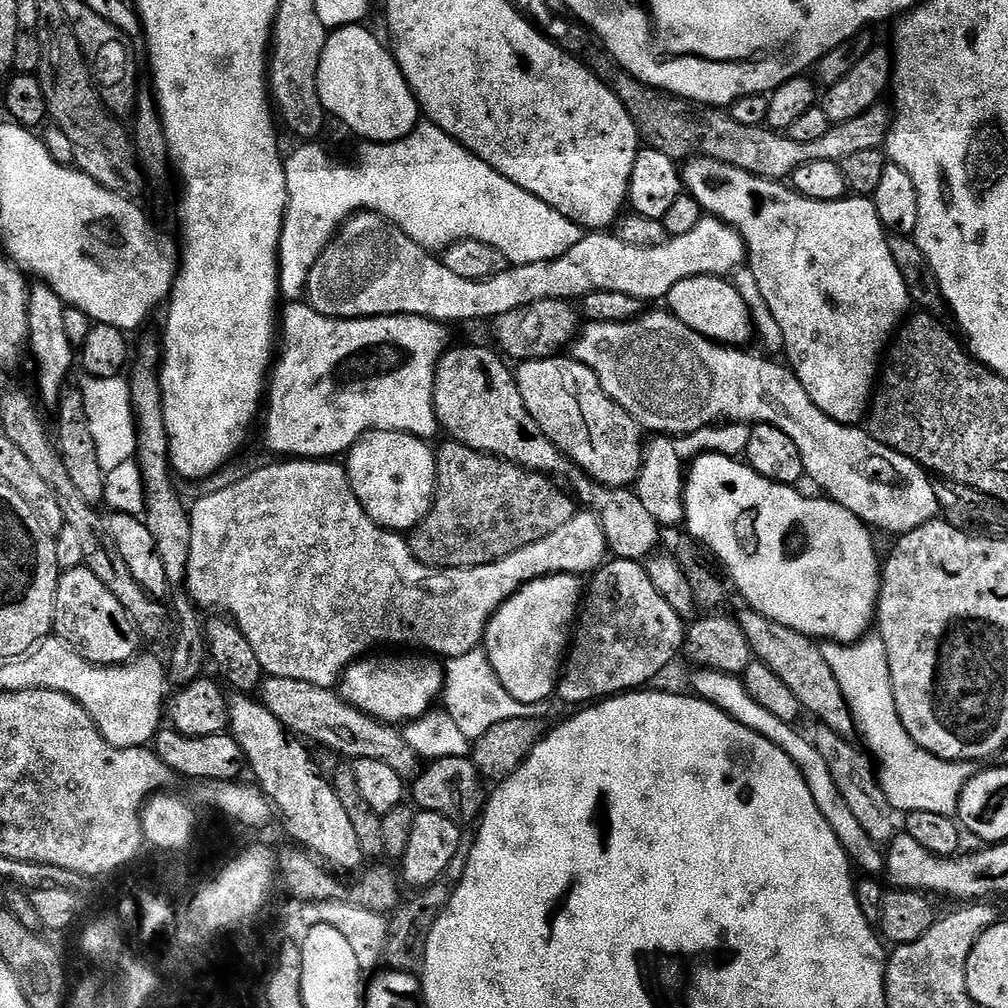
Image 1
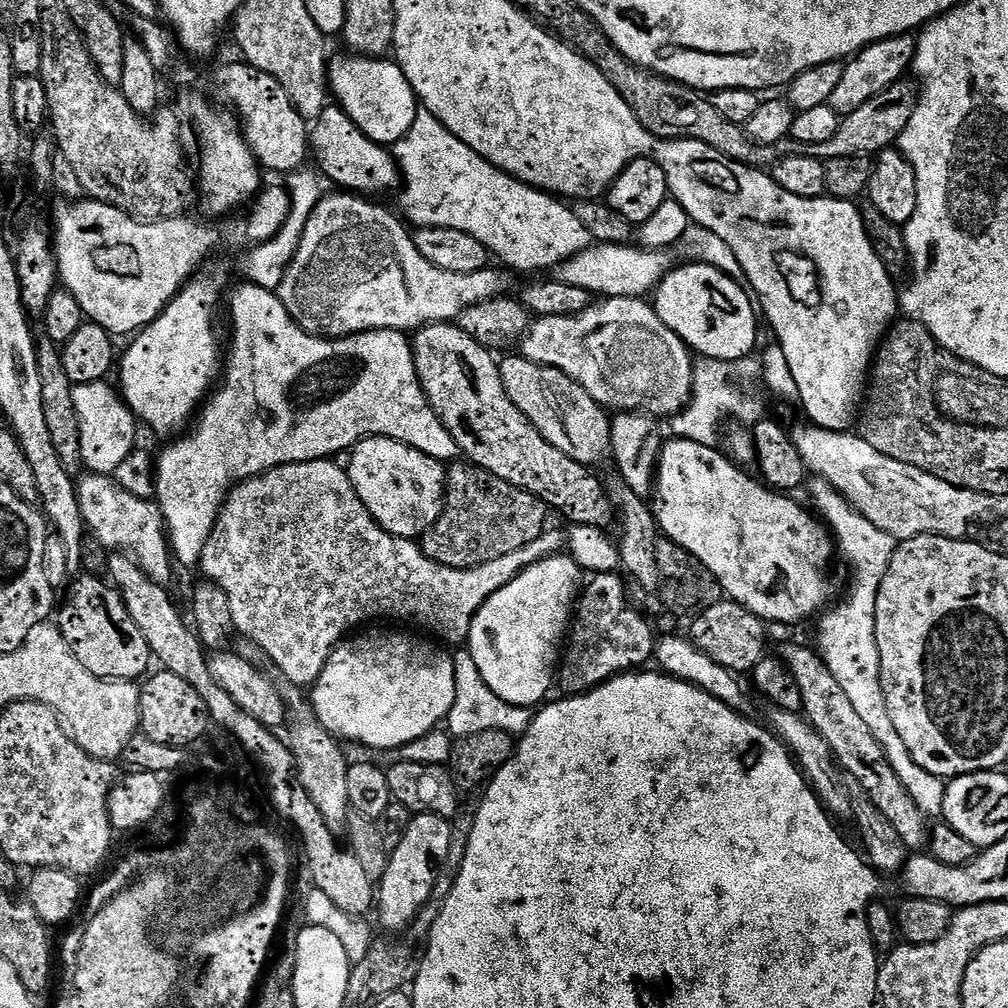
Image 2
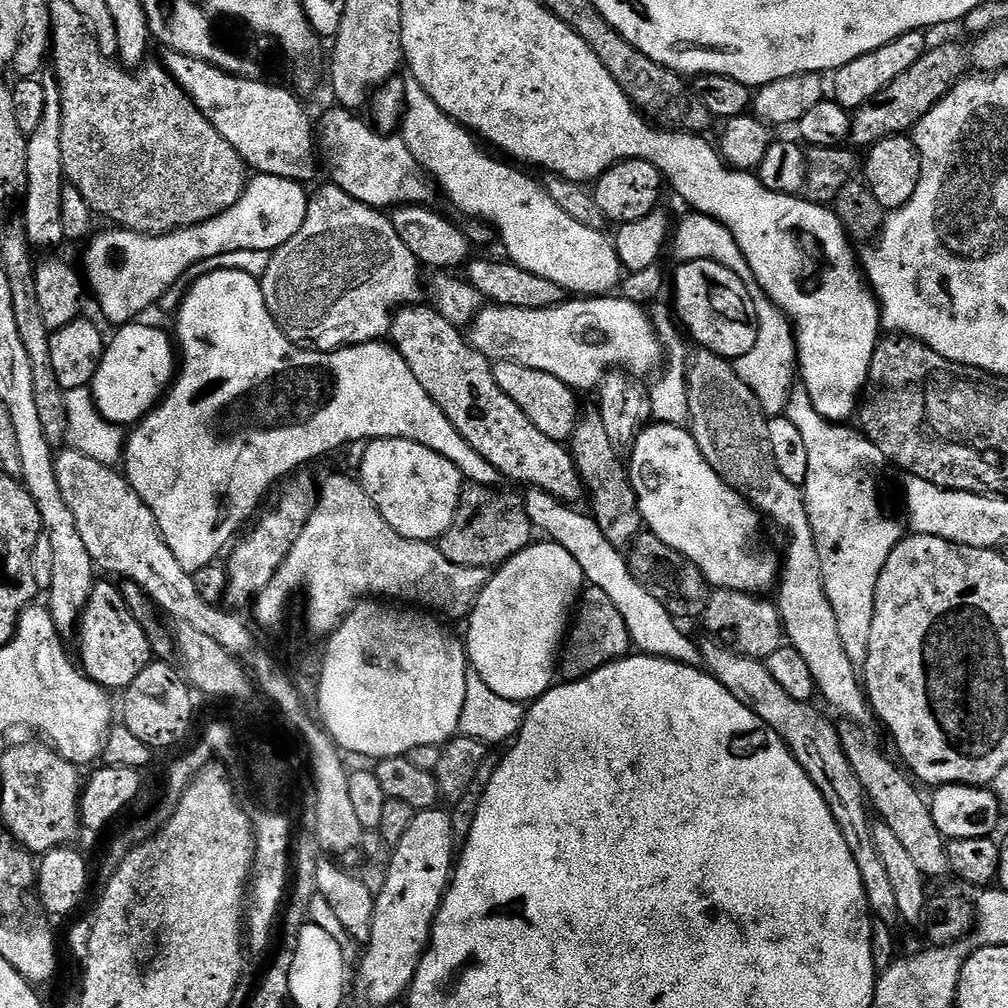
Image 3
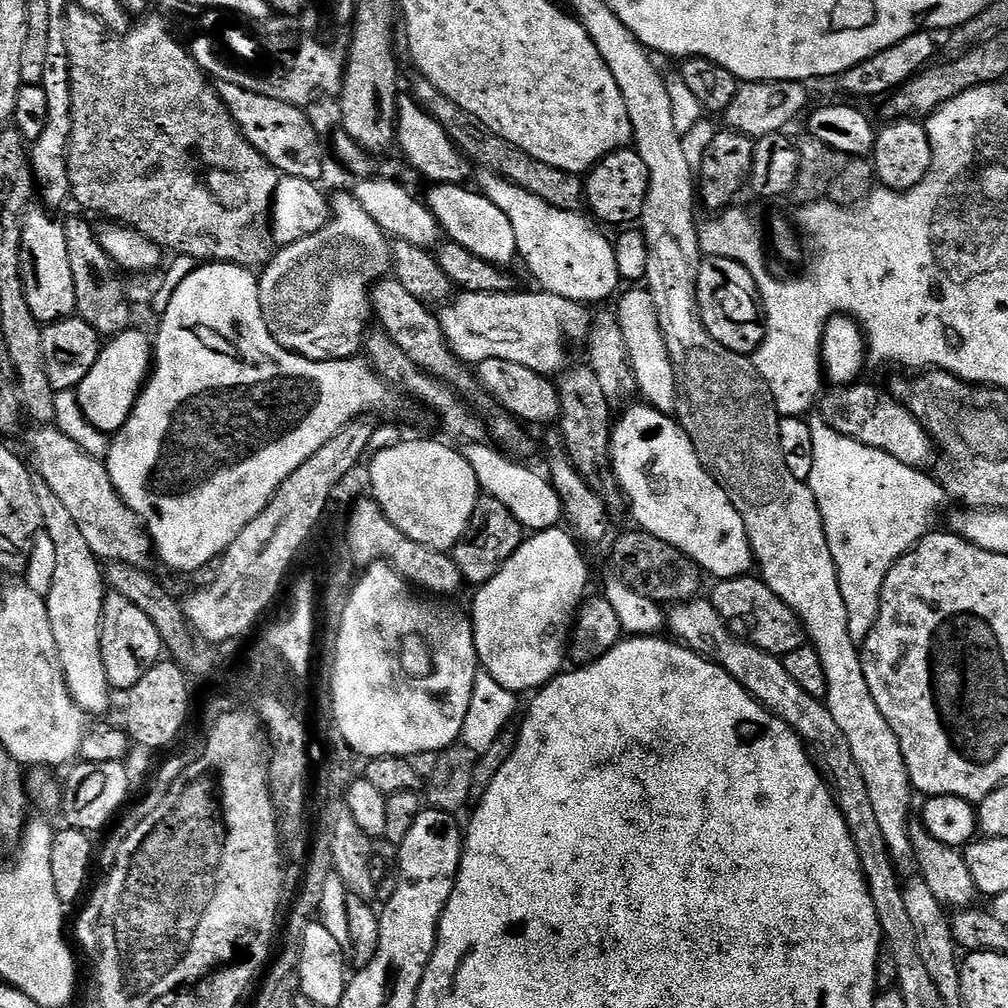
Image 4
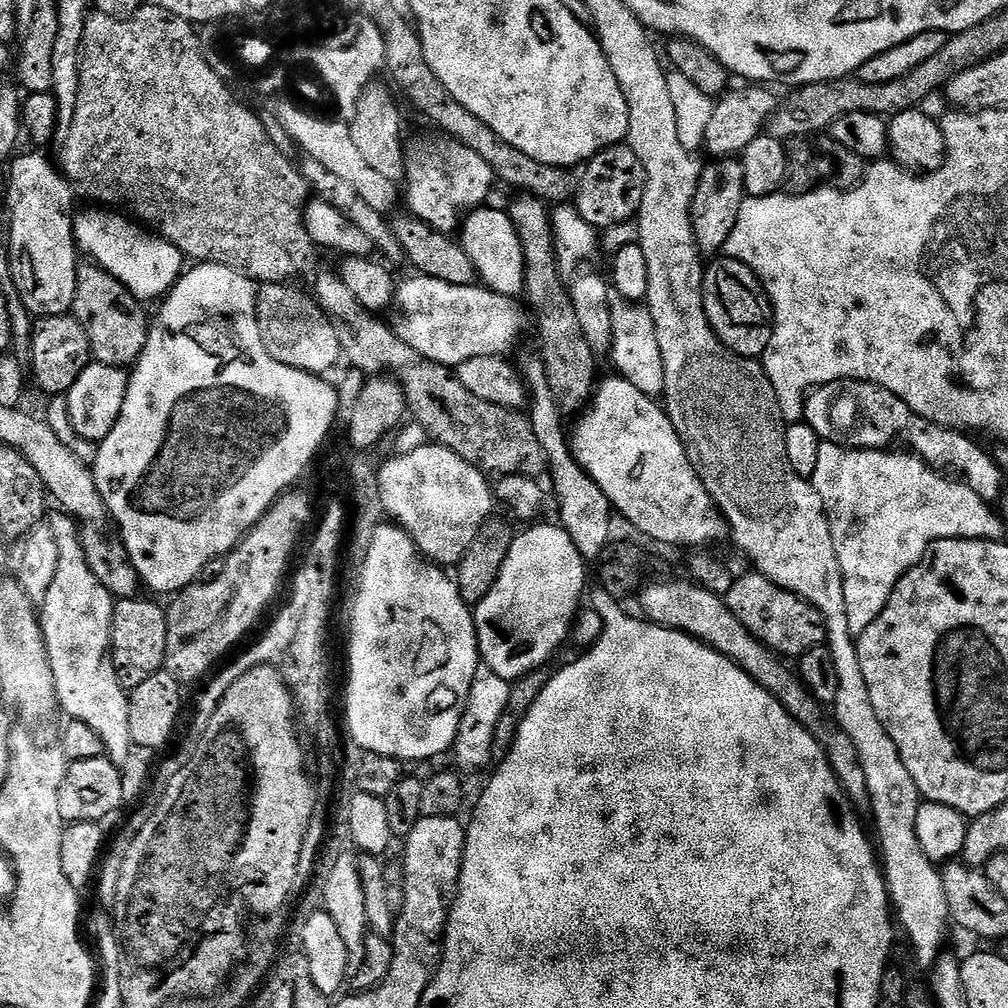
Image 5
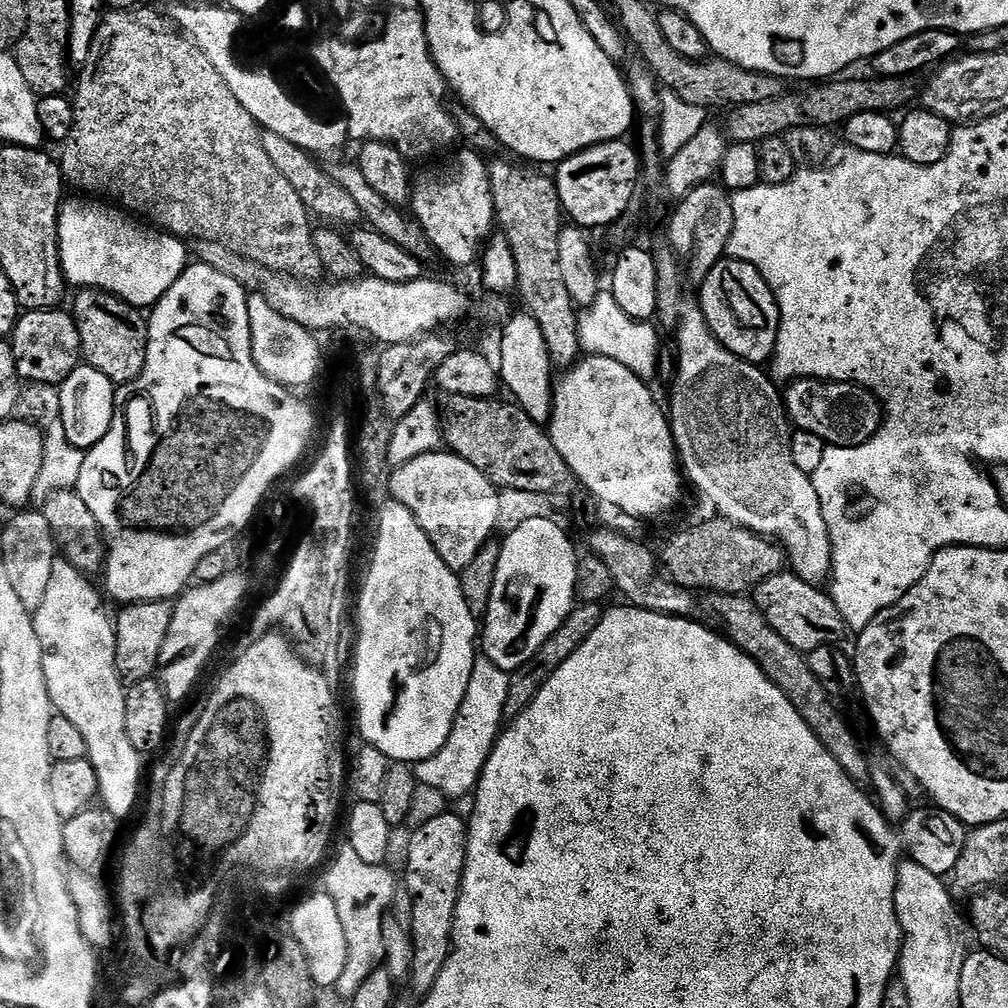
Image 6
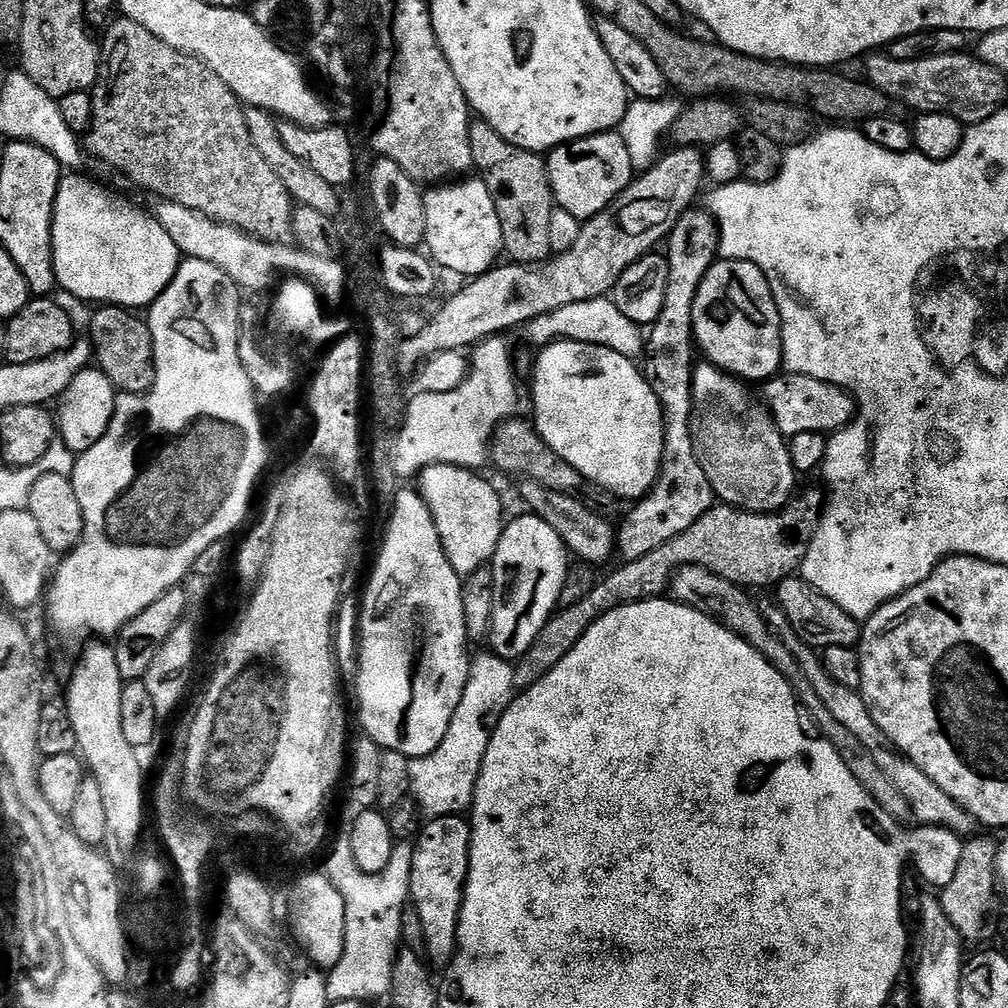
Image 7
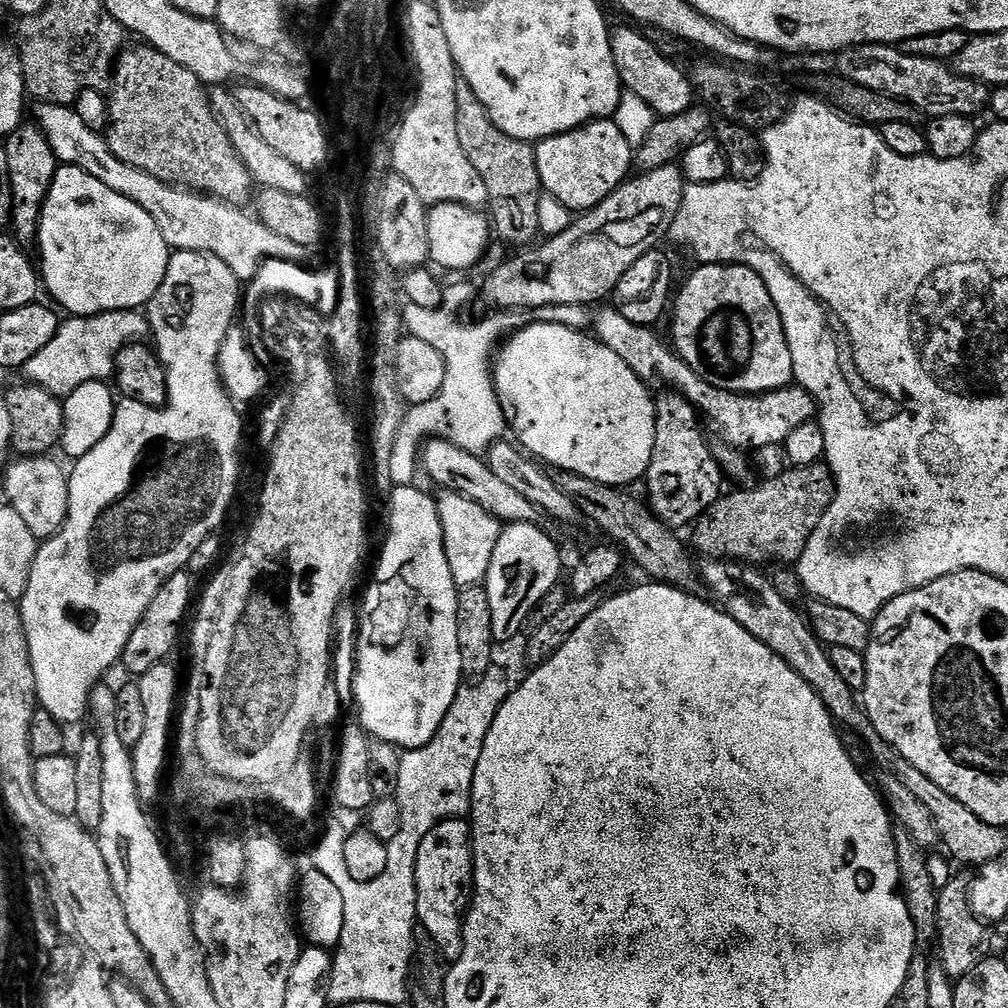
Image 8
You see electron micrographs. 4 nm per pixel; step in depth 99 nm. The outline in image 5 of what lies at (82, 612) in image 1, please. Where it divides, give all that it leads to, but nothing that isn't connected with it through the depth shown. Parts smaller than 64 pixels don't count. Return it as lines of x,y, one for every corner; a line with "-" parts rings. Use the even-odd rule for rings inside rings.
116,600
112,609
112,661
118,682
126,690
133,690
146,682
155,672
164,668
164,655
168,653
168,613
152,600

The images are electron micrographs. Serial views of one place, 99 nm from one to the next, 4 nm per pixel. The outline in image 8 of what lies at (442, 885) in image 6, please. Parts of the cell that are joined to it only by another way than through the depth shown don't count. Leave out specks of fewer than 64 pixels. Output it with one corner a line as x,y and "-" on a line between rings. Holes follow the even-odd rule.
467,819
443,820
418,846
416,879
416,918
438,944
445,961
455,962
464,945
464,917
474,891
472,865
472,830

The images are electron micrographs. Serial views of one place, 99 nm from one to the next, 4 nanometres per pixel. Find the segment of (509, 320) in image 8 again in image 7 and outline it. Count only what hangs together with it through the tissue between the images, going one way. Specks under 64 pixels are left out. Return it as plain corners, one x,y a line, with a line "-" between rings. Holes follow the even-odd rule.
601,298
590,302
570,302
570,306
562,306
553,312
542,314
526,325
526,333
532,340
541,336
544,342
551,342
557,338
567,338
574,342
593,344
614,350
623,356
640,358
646,352
646,336
641,325
630,322
622,310
618,310
611,298
-
503,335
491,336
471,349
470,367
462,386
446,394
417,391
416,397
407,401
404,423
392,445
397,481
419,477
435,464
480,470
489,463
492,435
499,425
517,415
516,403
520,400
515,382
508,380
514,376
514,348
504,340

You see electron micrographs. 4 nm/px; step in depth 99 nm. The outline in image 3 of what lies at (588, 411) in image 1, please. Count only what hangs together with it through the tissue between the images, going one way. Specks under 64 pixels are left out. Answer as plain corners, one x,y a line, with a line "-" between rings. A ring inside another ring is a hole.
497,360
493,363
494,382
502,386
502,390
546,434
546,438
561,442
571,441
572,431
576,428
578,407
577,393
566,382
554,378
554,374
546,374
542,370
530,370
530,366
518,366
518,362

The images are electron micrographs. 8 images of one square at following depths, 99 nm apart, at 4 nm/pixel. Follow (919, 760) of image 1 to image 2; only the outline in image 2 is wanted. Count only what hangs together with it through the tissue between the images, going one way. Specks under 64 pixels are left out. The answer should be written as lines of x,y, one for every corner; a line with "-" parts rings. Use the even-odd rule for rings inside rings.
816,478
811,484
812,500
817,508
815,511
819,519
827,524
838,549
839,559
841,556
852,571
852,585
849,586
844,601
841,604
833,603
819,617
821,620
818,651
823,656
826,666
830,666
830,674
834,674
838,686
842,686
846,699
854,705
856,713
866,721
866,726
873,732
874,738
878,738
882,750
886,750
886,758
890,766
894,766
894,774
898,774
902,786
906,786
918,810
922,810
925,817
939,817
944,810
945,781
922,770
922,766
918,766
918,762
910,758
910,750
906,750
898,730
894,730
894,722
890,722
890,710
886,710
886,700
882,694
880,681
880,659
876,637
878,586
882,586
882,578
886,578
888,563
896,553
898,542
890,534
878,530
878,526
874,526
874,522
866,519
842,493
834,486
830,486
830,482

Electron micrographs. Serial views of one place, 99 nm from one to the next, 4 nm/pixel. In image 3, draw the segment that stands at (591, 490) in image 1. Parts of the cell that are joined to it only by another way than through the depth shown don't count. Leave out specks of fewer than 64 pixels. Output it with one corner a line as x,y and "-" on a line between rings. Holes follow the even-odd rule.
405,306
392,317
392,331
390,333
390,343
392,347
399,350
406,366
414,370
414,378
418,378
422,390
438,402
442,414
450,418
454,430
490,462
500,472
505,481
517,480
528,488
540,488
546,494
565,502
576,502
579,496
585,495
584,484
580,481
580,475
576,469
576,463
572,460
572,453
561,441
546,438
534,422
509,396
504,393
502,386
494,382
493,361
487,360
476,347
473,346
471,339
461,329
455,328
442,314
438,314
436,309
431,306

